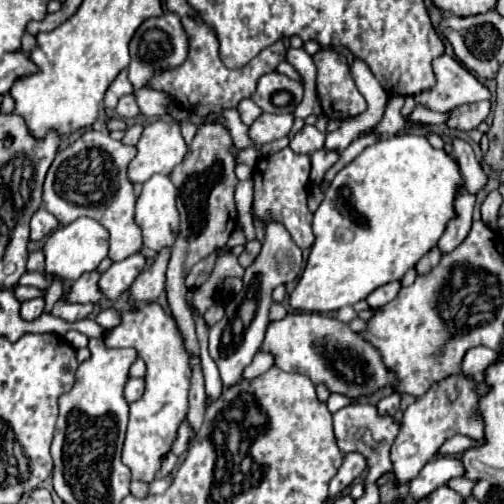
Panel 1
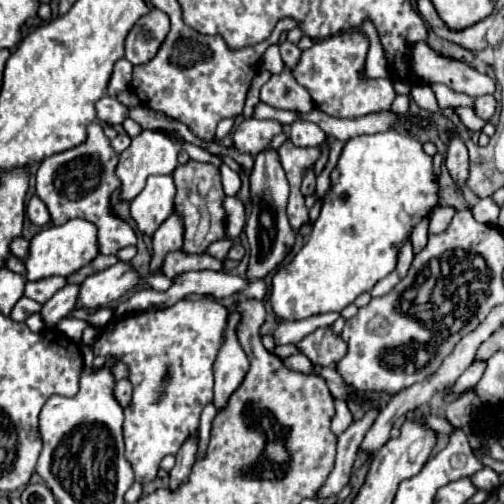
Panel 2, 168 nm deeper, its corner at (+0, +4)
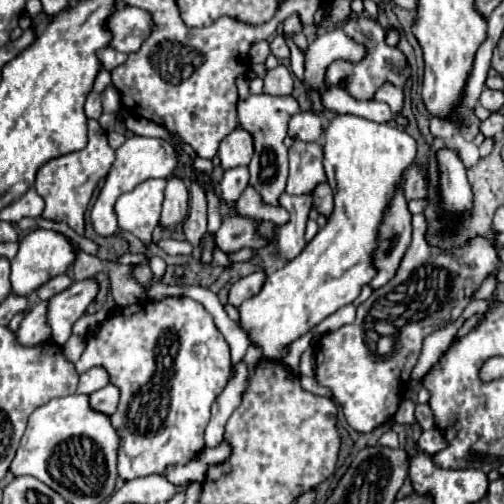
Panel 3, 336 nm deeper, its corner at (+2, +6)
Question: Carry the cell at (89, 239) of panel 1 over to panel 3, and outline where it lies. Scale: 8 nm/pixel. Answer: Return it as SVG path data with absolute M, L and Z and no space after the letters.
M37 228L37 230L29 232L21 240L19 252L11 260L11 286L13 286L13 292L15 294L21 294L21 296L29 296L41 284L45 284L49 278L53 278L57 274L65 274L65 270L73 262L75 262L75 248L67 240L67 236L63 236L59 232L53 232L53 230Z

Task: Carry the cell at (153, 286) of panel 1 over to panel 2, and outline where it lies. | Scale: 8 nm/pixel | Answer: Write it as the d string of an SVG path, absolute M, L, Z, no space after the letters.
M171 212L171 216L157 228L153 236L153 262L151 270L159 268L165 260L165 254L171 250L181 250L183 248L183 218L179 212Z

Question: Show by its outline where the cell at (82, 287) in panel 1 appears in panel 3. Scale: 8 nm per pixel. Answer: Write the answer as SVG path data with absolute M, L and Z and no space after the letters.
M41 300L27 312L17 334L21 344L31 346L31 344L47 342L51 338L51 328L47 322L47 308L49 308L49 300Z

